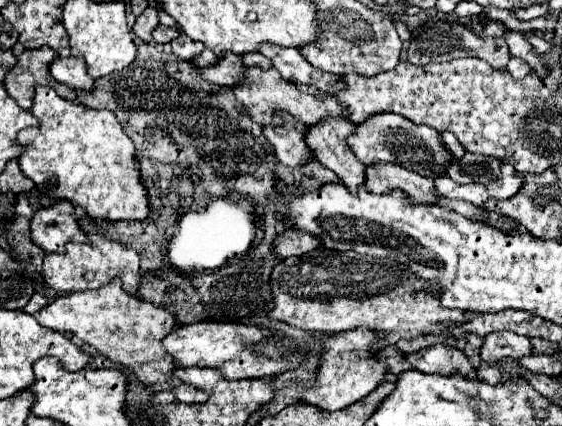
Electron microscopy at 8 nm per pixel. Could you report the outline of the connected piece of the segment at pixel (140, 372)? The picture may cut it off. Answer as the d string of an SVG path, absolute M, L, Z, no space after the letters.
M113 279L97 291L77 291L57 297L51 305L41 309L35 319L53 331L77 335L83 343L91 345L101 355L109 357L115 363L121 363L123 367L133 369L139 381L151 391L171 391L183 403L207 401L205 391L195 389L173 375L175 361L161 345L161 339L179 325L177 315L149 301L127 295L121 287L121 279Z

